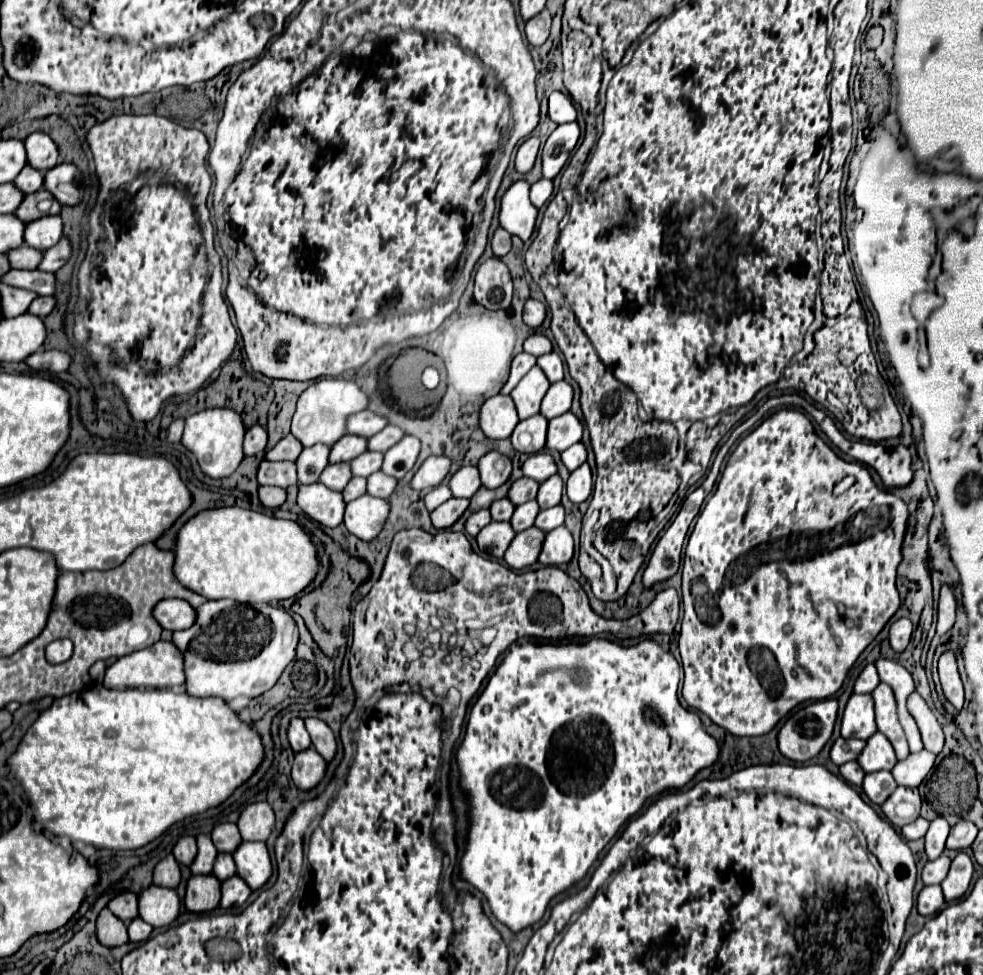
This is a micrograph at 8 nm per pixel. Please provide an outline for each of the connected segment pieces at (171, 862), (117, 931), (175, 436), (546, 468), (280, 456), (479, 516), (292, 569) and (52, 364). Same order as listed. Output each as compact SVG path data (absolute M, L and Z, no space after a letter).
M171 854L155 866L153 882L155 882L155 886L163 886L163 888L177 888L179 886L181 870L179 870L177 860Z
M107 908L99 914L97 918L97 938L103 946L107 948L115 948L115 946L121 946L121 944L127 944L129 942L129 936L127 936L127 926L121 924L117 920L117 916L113 916Z
M177 418L169 428L167 428L167 440L169 442L179 442L183 436L183 428L185 428L185 418Z
M549 452L531 454L523 464L523 474L537 480L537 482L545 482L555 472L557 472L557 464L555 464L555 460L553 460L553 456Z
M289 434L273 450L267 452L267 460L289 460L289 462L295 462L301 452L303 452L301 442L295 436Z
M479 510L475 514L469 516L469 520L465 522L465 532L471 536L477 536L481 528L485 528L491 522L491 512L489 510Z
M237 506L231 508L215 508L199 512L195 518L191 518L179 532L177 546L175 546L175 576L177 580L205 596L207 600L219 600L219 598L231 598L245 604L265 602L277 606L277 602L285 598L293 598L299 592L303 592L317 576L317 546L311 538L311 534L293 520L281 520L273 518L255 510L243 510Z
M37 350L33 356L25 360L33 370L39 372L65 372L71 364L71 356L61 350Z

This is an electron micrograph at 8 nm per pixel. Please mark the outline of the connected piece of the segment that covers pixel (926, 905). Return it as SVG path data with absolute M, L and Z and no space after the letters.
M925 886L917 898L917 910L923 916L933 916L943 908L943 904L945 904L945 898L943 898L941 886Z

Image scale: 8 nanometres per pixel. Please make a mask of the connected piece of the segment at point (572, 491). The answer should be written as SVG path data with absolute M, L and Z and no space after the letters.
M585 462L583 466L579 466L577 470L571 472L569 480L567 480L567 496L571 502L579 504L579 502L585 502L589 498L593 490L593 478L591 478L591 468L589 464Z

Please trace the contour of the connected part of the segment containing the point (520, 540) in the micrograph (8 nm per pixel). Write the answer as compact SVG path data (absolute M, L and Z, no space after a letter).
M535 526L527 528L525 532L519 532L513 544L509 546L509 550L505 552L505 562L515 570L535 564L541 554L543 540L545 540L545 532Z

